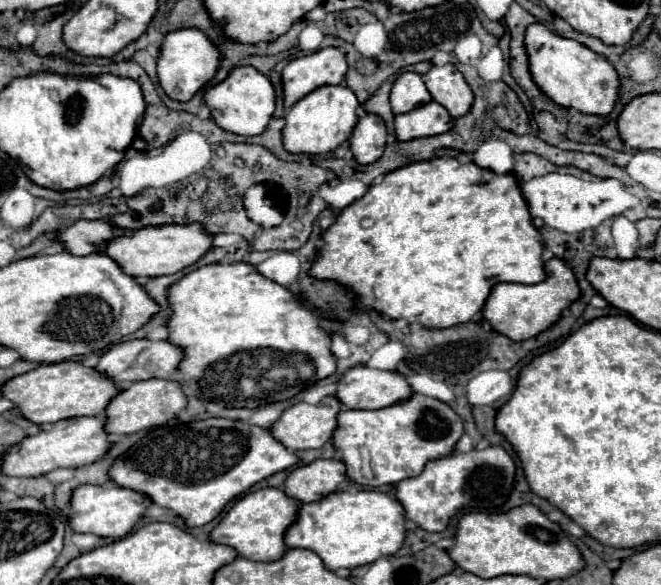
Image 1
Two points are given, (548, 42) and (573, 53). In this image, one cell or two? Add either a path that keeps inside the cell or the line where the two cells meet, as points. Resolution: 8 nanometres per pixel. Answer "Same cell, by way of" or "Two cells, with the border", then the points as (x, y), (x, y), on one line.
Same cell, by way of (556, 42)

